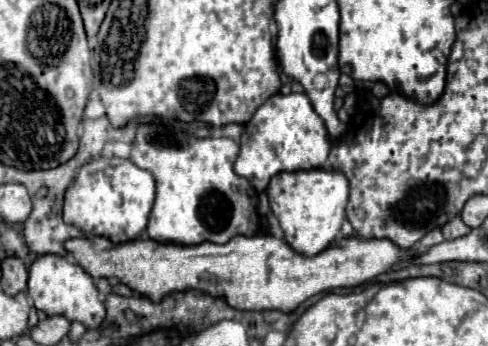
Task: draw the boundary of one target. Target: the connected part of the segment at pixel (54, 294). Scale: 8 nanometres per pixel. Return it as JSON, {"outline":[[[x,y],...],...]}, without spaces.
{"outline":[[[54,253],[38,255],[32,261],[28,269],[28,297],[38,311],[44,311],[46,315],[64,315],[68,321],[80,321],[88,329],[100,327],[106,315],[92,277],[78,263]]]}

